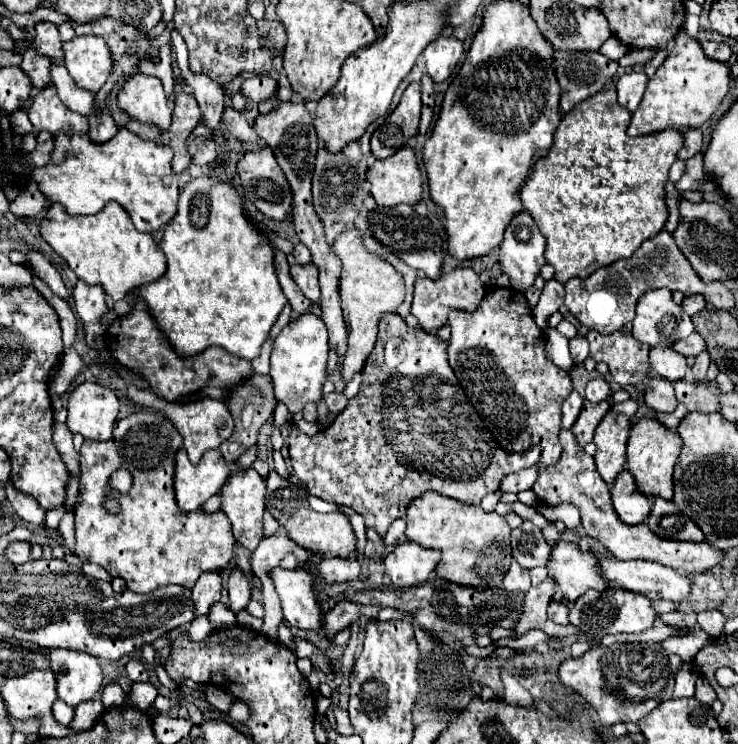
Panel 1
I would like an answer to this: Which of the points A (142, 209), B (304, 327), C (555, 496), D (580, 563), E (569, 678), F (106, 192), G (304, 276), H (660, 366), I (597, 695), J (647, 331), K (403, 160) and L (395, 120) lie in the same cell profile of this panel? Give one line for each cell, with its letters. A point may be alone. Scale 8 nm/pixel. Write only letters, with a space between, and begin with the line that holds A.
A F
B
C
D
E I
G
H
J
K
L

